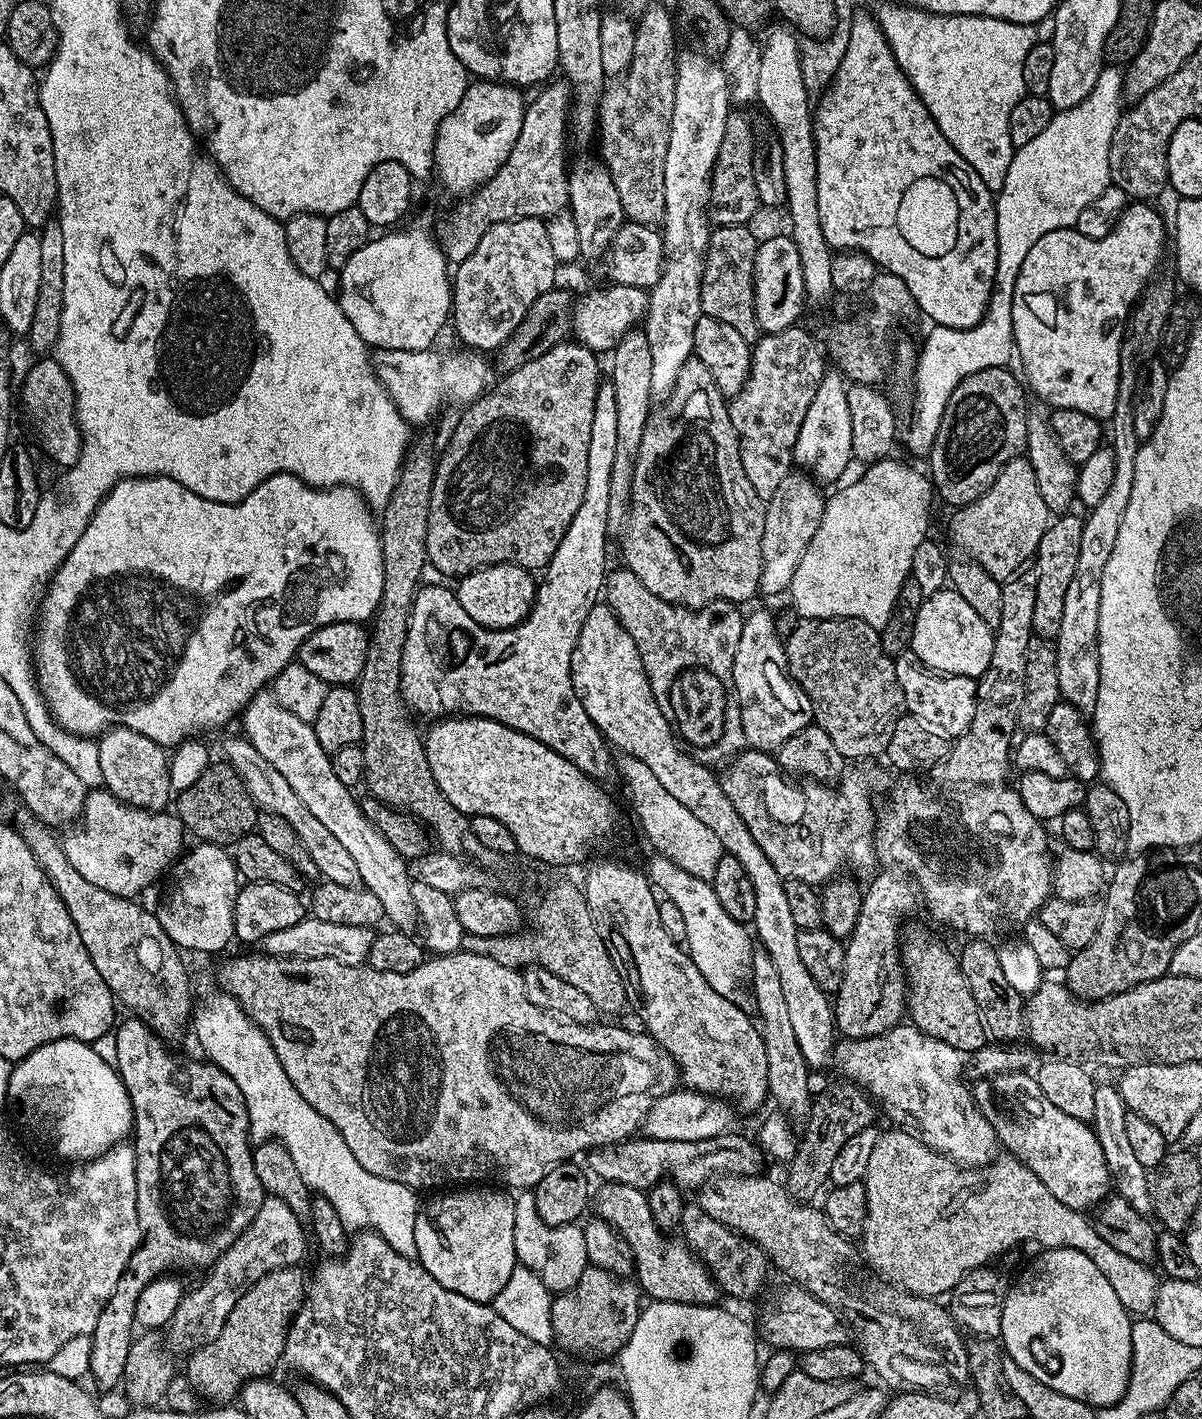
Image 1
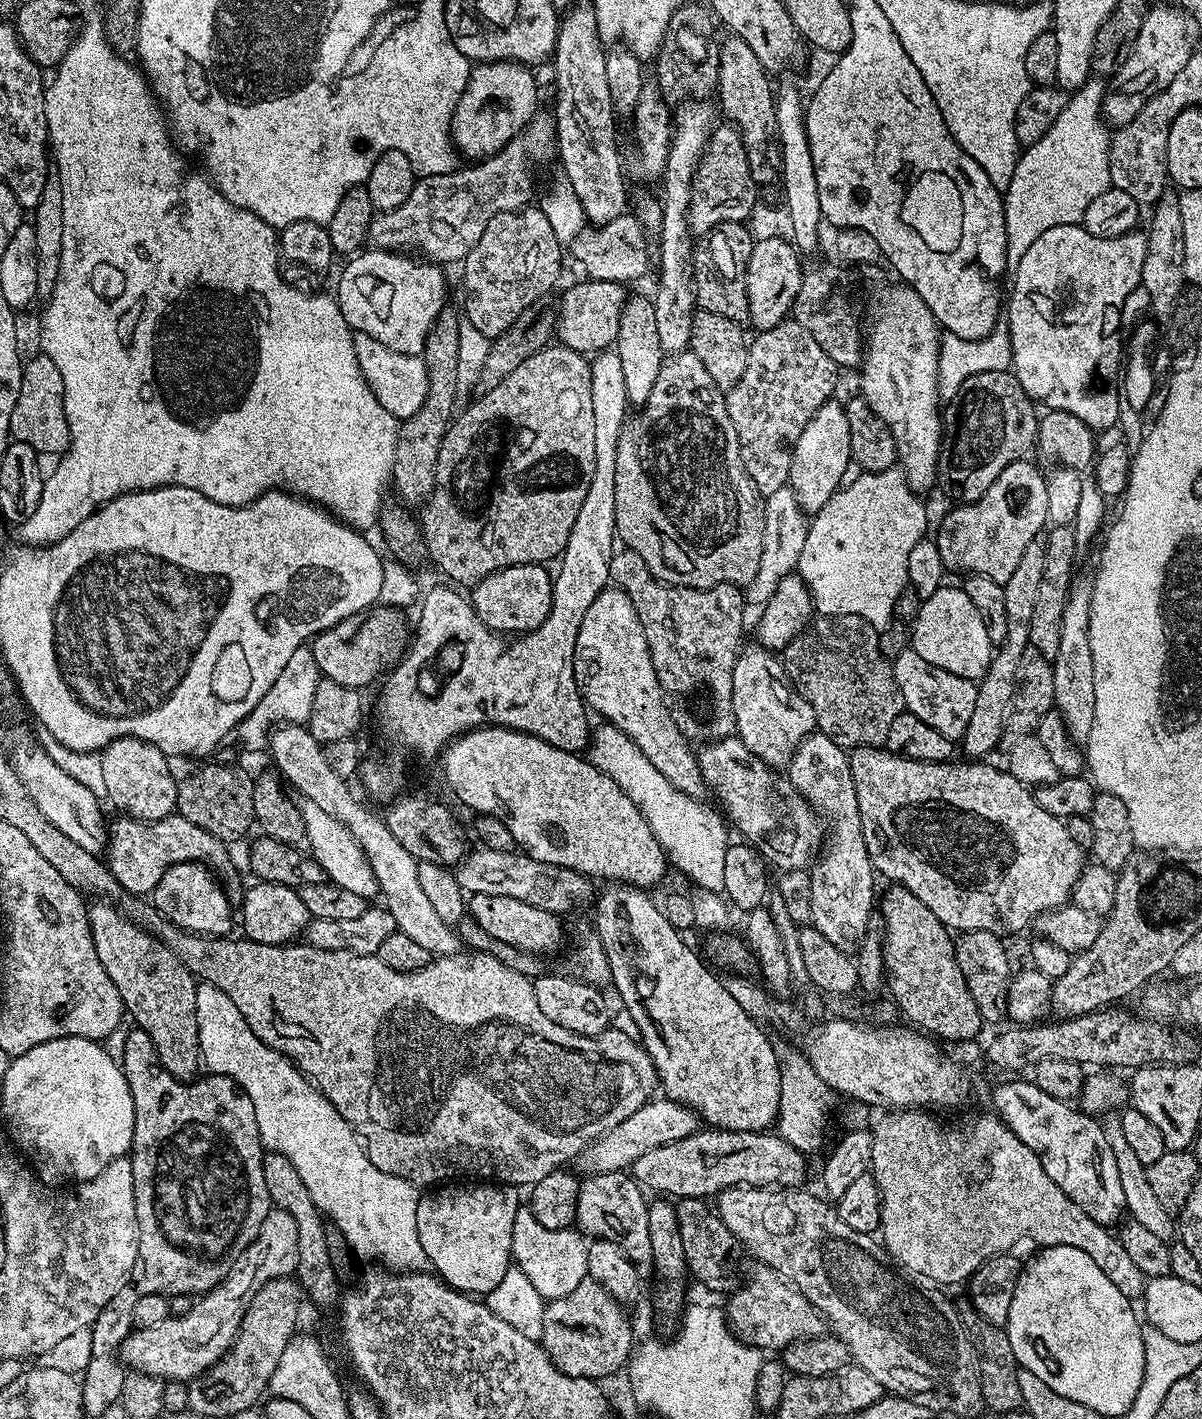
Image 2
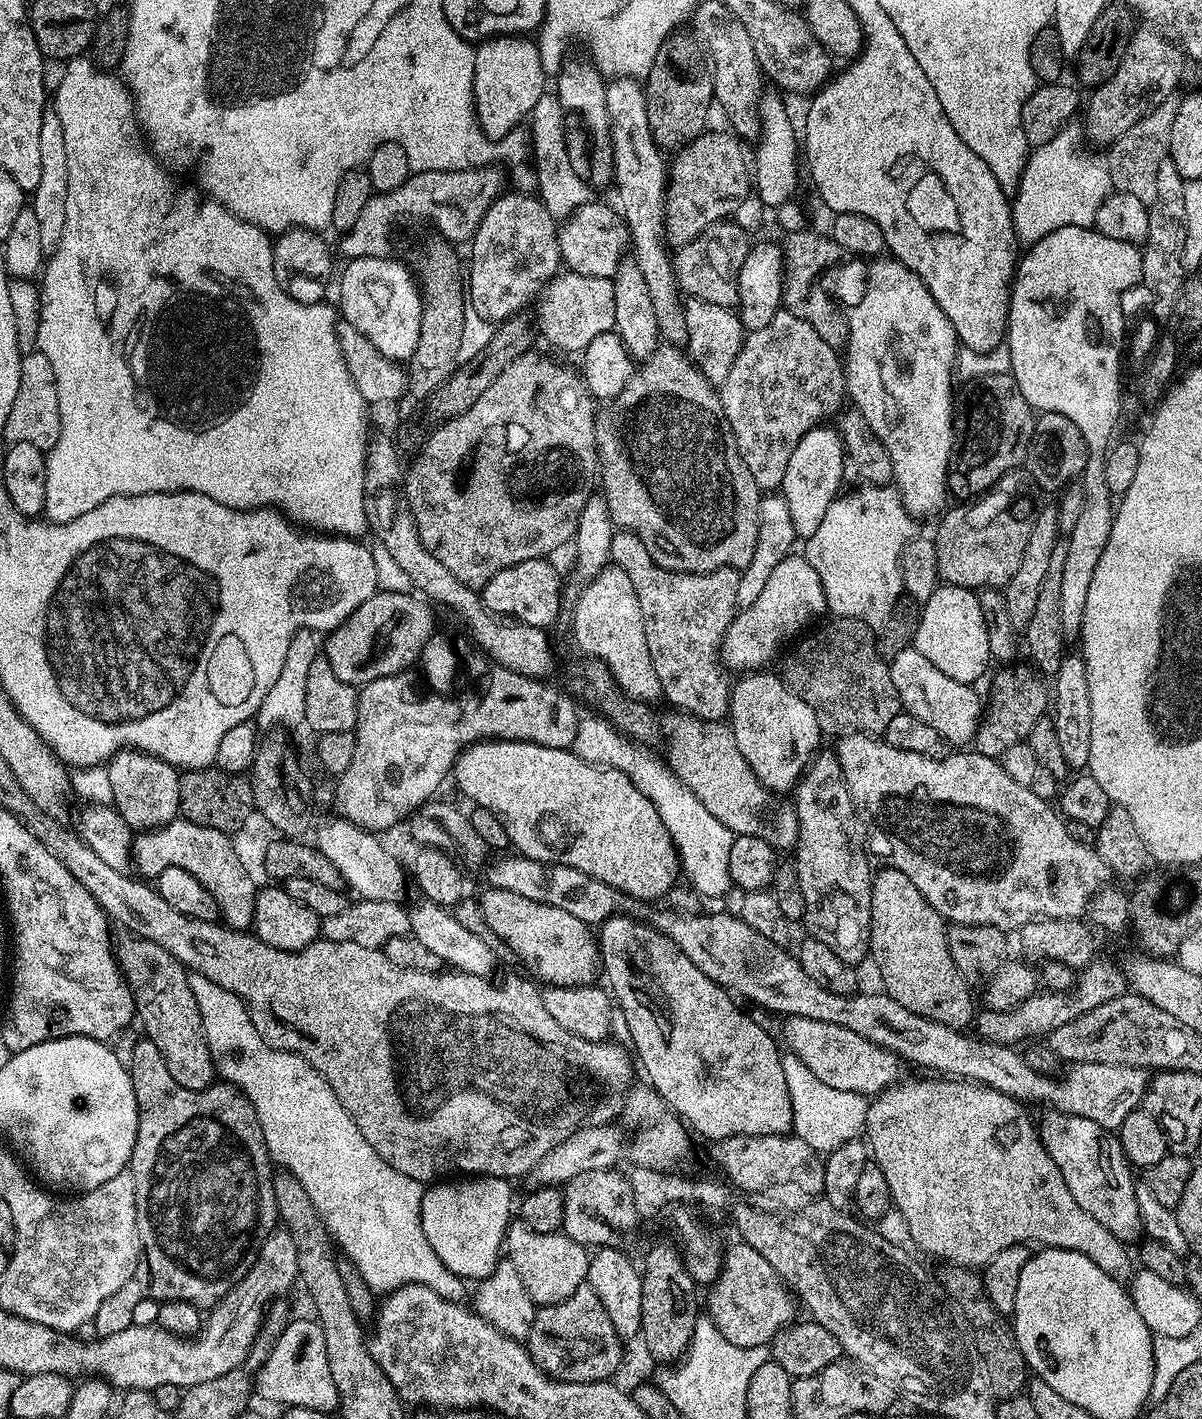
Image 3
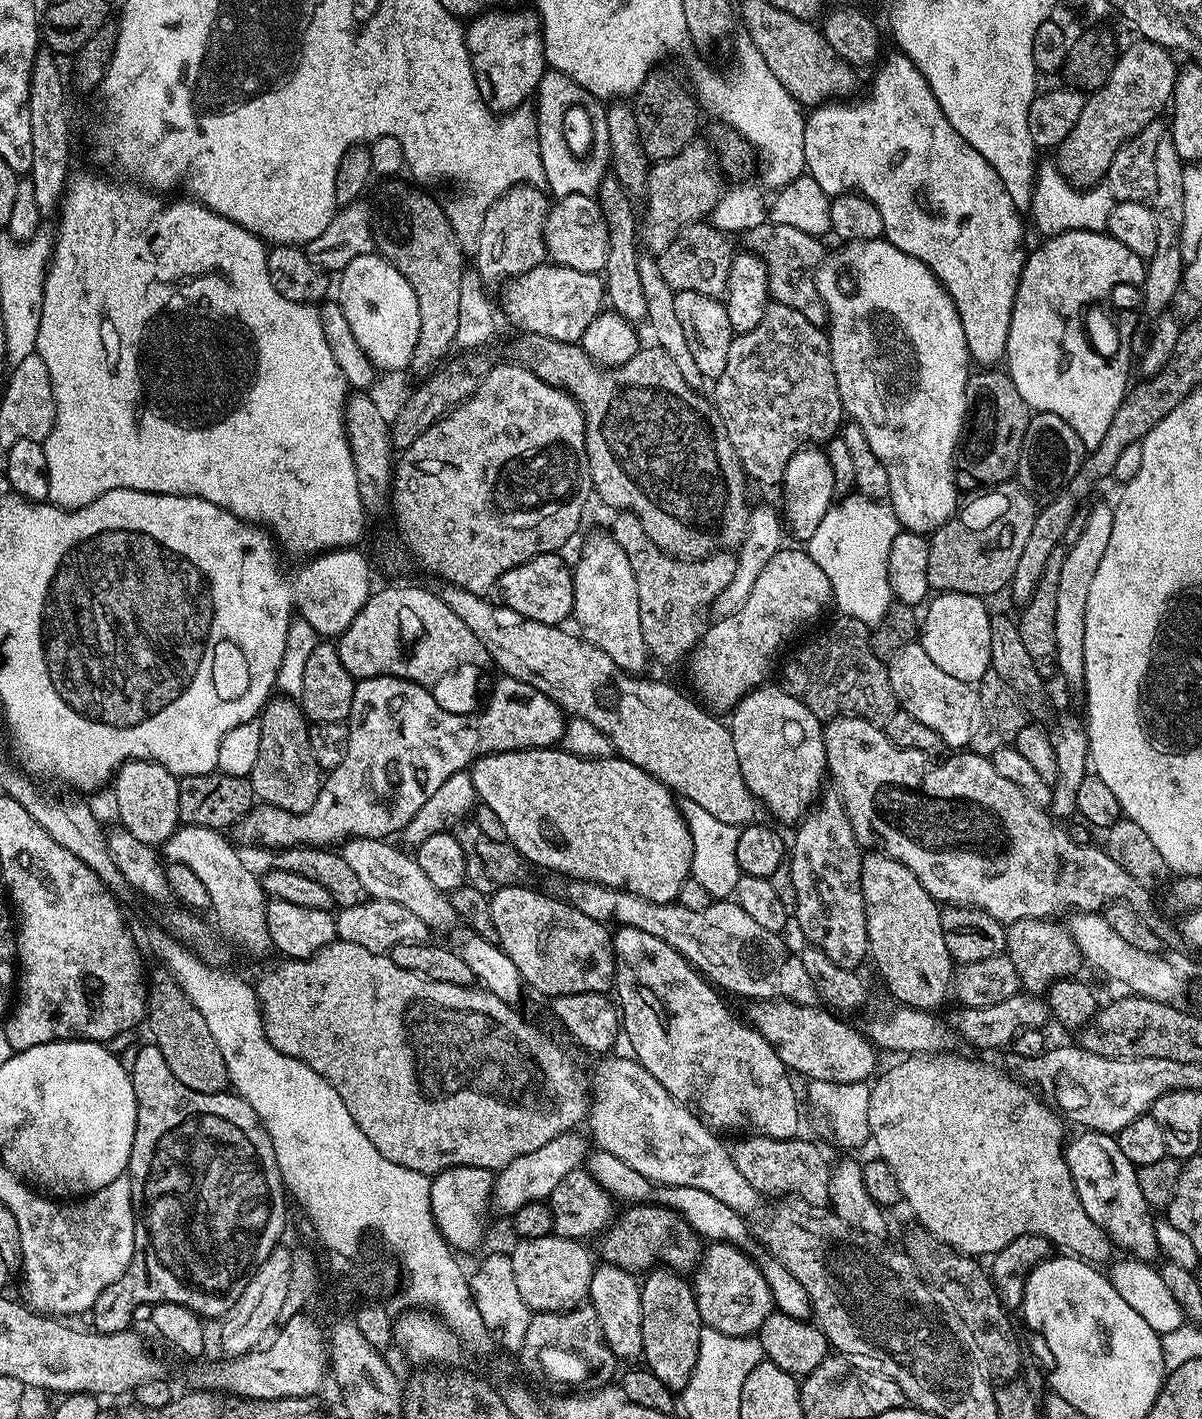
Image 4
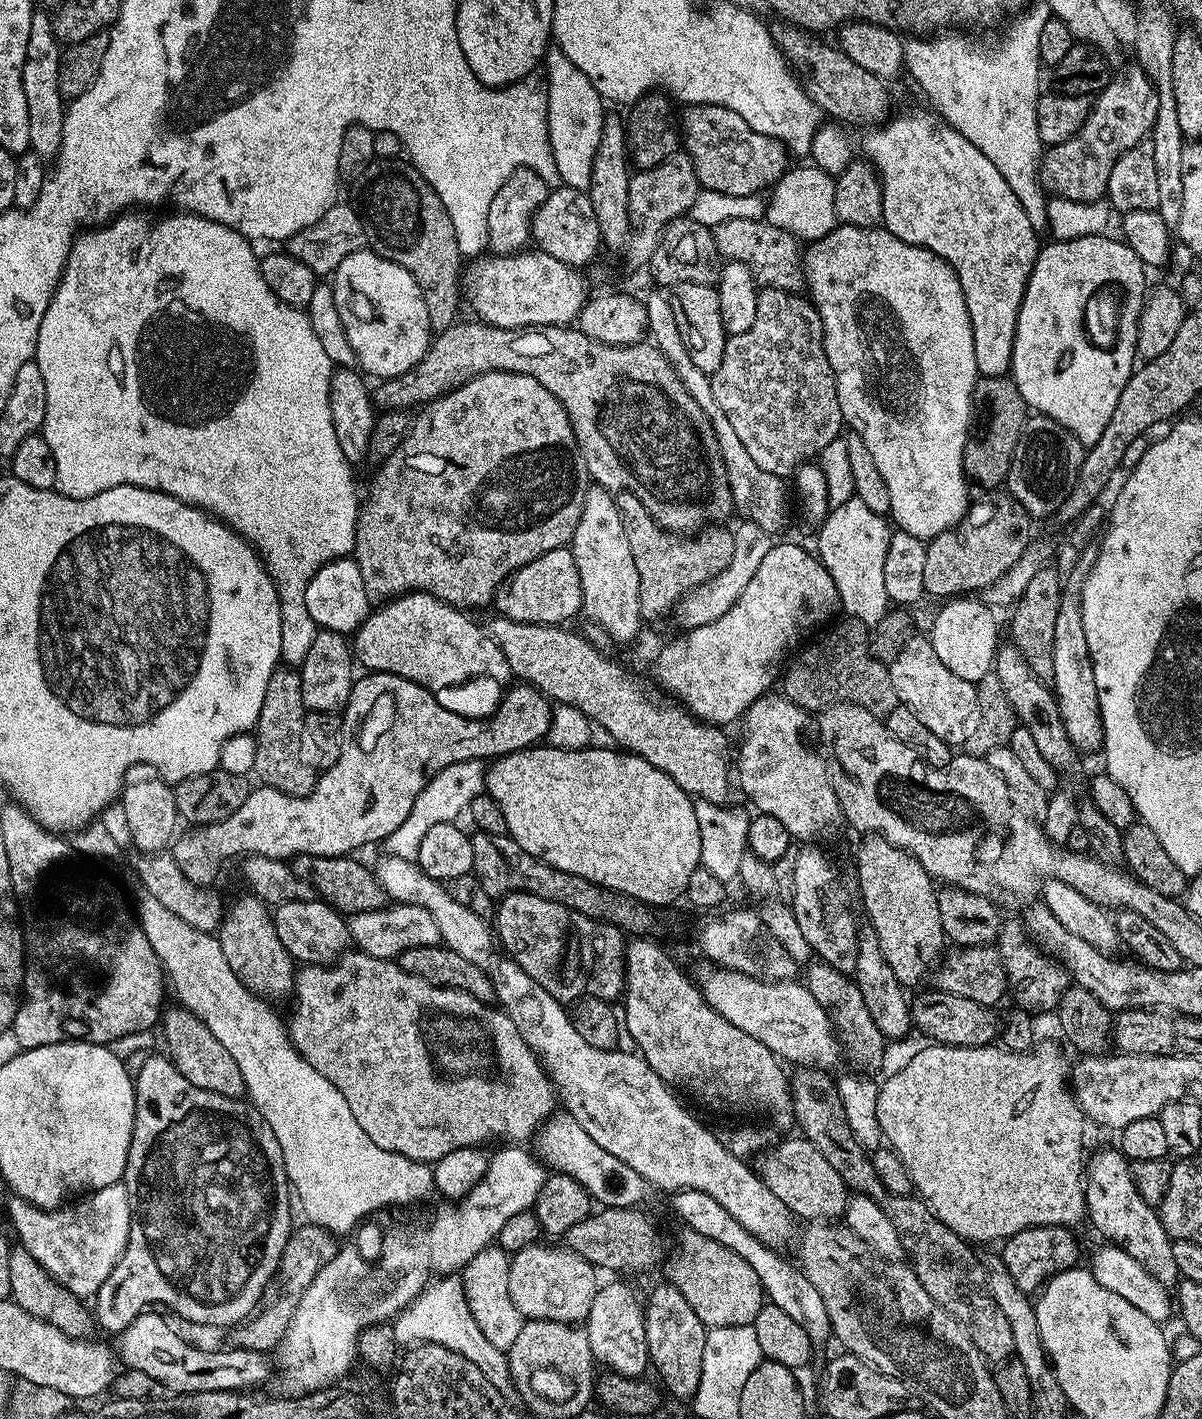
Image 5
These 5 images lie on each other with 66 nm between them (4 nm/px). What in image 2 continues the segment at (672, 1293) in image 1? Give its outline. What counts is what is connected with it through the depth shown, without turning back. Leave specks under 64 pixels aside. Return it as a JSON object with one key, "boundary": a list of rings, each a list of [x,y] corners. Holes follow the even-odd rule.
{"boundary":[[[627,1171],[598,1172],[588,1174],[580,1180],[578,1210],[575,1227],[585,1237],[609,1240],[619,1246],[637,1272],[652,1272],[652,1251],[650,1250],[650,1226],[645,1189],[641,1188]]]}

